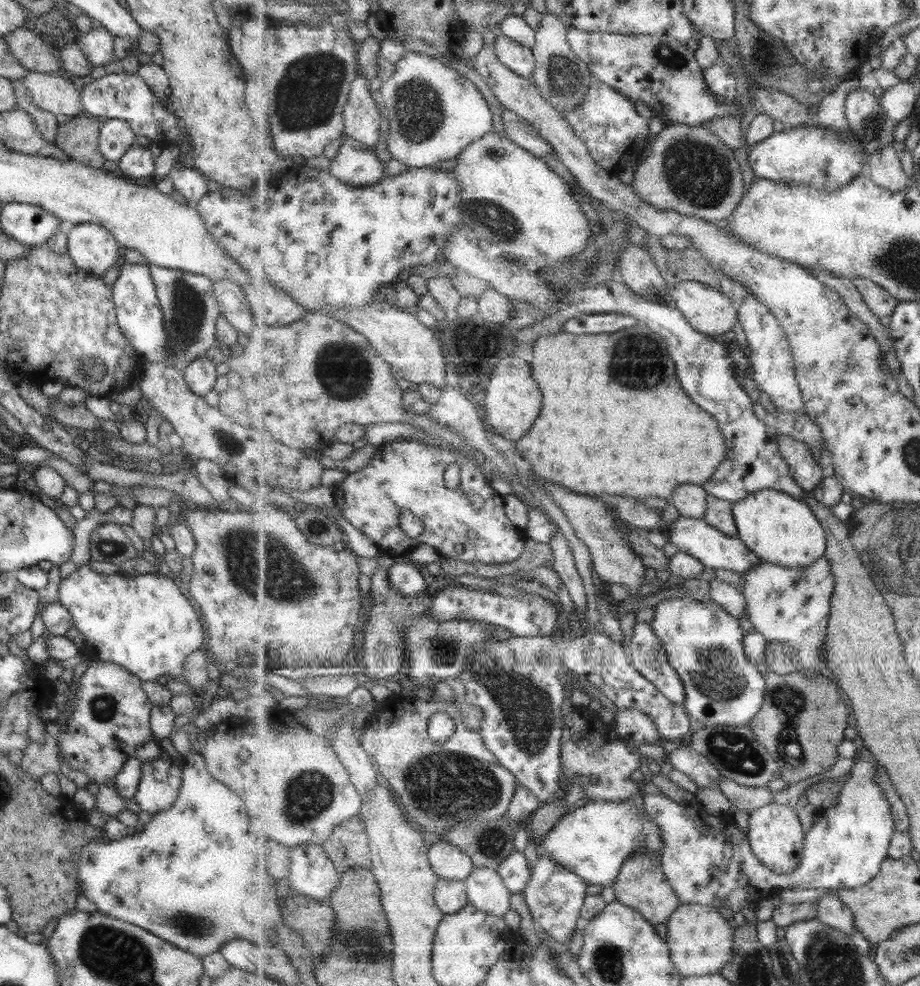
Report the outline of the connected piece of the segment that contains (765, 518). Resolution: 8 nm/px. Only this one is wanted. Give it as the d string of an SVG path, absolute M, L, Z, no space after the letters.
M764 489L734 504L739 538L762 560L784 567L811 566L825 556L826 528L805 500L779 490Z

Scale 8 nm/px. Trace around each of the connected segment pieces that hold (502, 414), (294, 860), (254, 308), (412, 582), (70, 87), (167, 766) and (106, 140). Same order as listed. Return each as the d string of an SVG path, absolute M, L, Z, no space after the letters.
M514 354L501 360L485 390L484 421L486 425L490 425L497 435L515 442L525 437L525 434L531 430L531 426L535 424L535 420L543 408L543 394L541 394L537 382L533 380L533 376L531 376L533 372L529 366L529 362L525 362Z
M306 844L290 848L290 851L288 884L297 890L301 898L328 902L342 881L342 873L335 868L325 847Z
M250 282L241 287L252 318L259 325L287 326L301 320L309 310L269 282Z
M394 563L387 571L387 575L393 589L405 597L419 597L427 591L427 582L419 572L417 563Z
M27 71L21 78L30 101L49 114L75 118L83 113L80 89L57 73Z
M158 745L161 752L150 760L140 763L140 779L133 796L140 810L151 814L167 810L177 798L179 786L182 785L183 757L170 757L162 747Z
M108 119L100 127L99 152L106 160L117 163L120 156L135 143L135 137L127 122Z

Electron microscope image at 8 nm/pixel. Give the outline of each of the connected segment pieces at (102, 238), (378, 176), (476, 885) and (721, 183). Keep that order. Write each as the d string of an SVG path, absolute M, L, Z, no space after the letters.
M93 223L74 225L66 236L66 253L85 274L101 277L119 258L118 242L102 226Z
M342 143L338 157L329 168L339 180L349 185L375 185L387 175L386 167L371 149L357 150L350 143Z
M475 865L471 874L464 881L466 882L467 894L471 905L496 917L503 917L511 910L509 898L511 898L512 892L505 886L503 878L495 869Z
M669 123L655 136L650 154L645 155L638 163L631 185L643 200L661 210L674 210L707 221L725 221L734 214L746 193L741 164L737 162L734 150L703 125Z

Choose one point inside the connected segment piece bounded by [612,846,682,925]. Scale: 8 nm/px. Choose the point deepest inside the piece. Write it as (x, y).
(642, 884)

